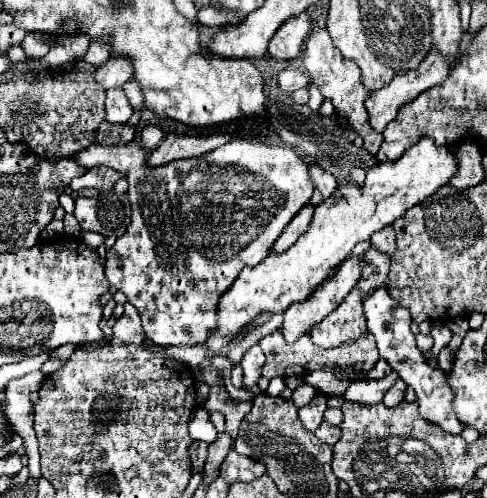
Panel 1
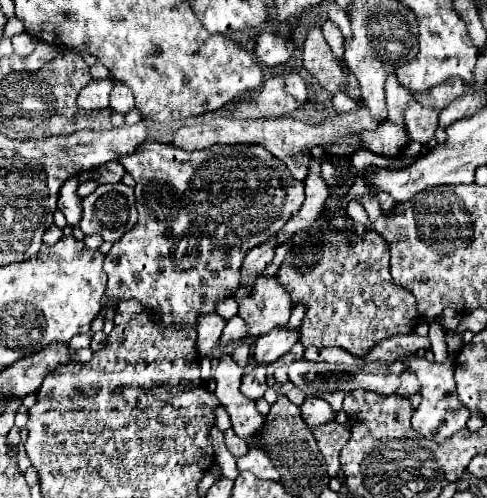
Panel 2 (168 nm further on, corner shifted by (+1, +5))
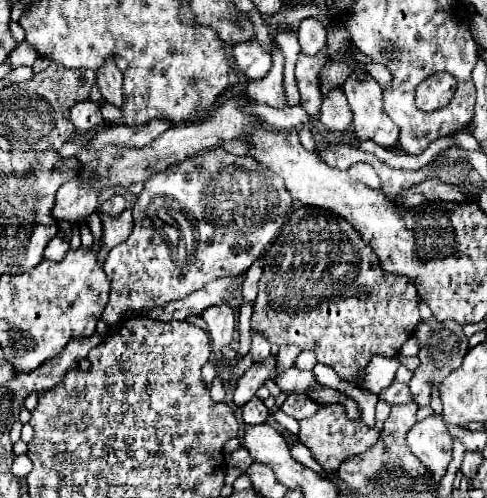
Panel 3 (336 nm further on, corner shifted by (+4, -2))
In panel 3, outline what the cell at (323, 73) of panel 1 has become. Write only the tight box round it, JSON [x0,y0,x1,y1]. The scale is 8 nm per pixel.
[299,19,325,55]

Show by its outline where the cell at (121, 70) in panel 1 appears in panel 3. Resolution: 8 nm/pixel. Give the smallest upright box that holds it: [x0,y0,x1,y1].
[69,101,103,131]

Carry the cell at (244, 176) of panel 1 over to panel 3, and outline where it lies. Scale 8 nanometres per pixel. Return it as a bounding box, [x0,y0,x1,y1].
[101,147,293,327]

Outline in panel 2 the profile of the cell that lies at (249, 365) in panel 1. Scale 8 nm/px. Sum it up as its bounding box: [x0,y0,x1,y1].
[242,366,266,400]

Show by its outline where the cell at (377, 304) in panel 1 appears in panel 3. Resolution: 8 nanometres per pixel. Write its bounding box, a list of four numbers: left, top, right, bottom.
[407,413,453,481]

